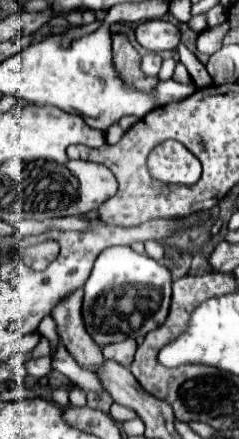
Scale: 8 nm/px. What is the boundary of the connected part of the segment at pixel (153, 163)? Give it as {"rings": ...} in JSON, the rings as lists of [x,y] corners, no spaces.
{"rings":[[[177,140],[155,146],[147,158],[147,168],[155,180],[165,184],[191,186],[201,178],[199,160]]]}

